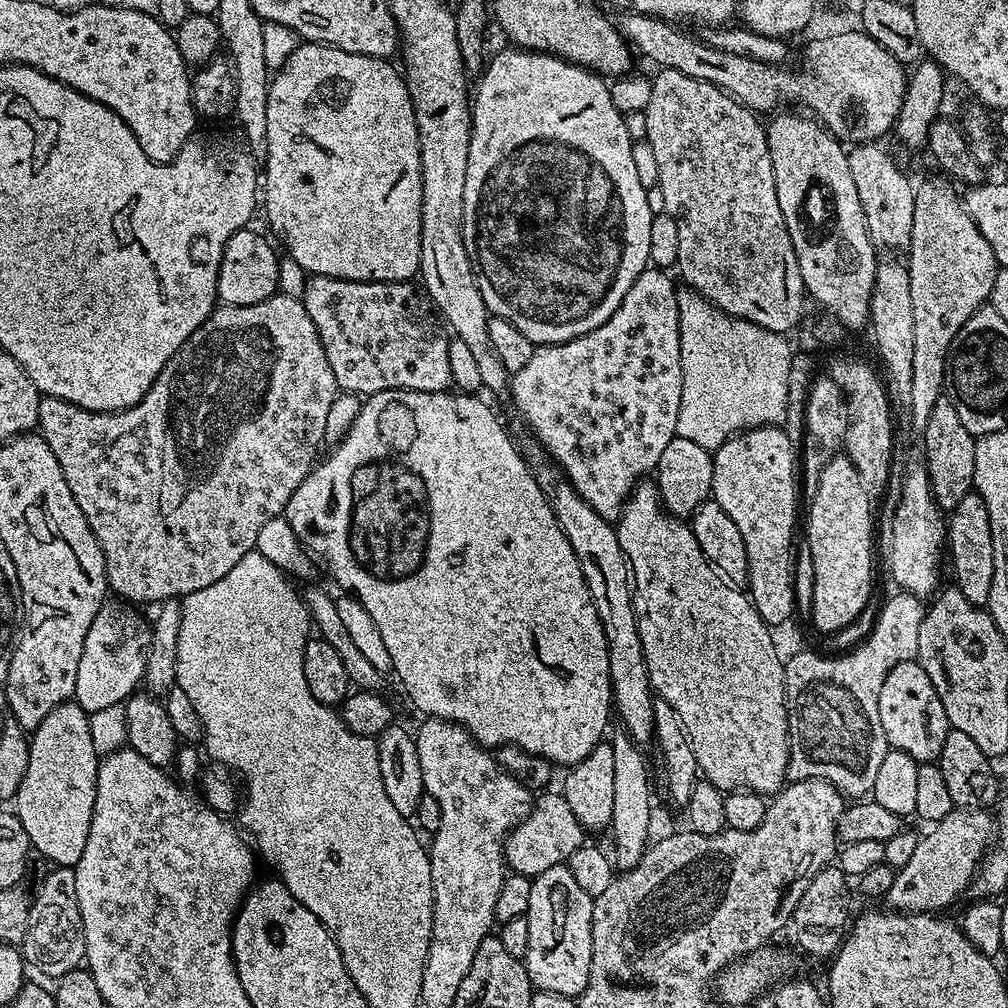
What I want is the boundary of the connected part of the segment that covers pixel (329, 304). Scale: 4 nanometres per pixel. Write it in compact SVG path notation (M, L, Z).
M315 274L307 277L308 285L302 291L302 299L306 306L306 314L310 314L310 322L318 330L318 338L326 350L326 358L330 362L330 370L334 370L336 387L341 393L355 394L361 398L367 398L378 394L382 390L391 388L409 388L415 392L447 392L452 384L452 375L450 374L450 350L448 342L449 333L442 327L441 317L438 315L436 306L428 296L428 293L415 288L415 283L405 282L403 280L339 280L333 276L317 276Z

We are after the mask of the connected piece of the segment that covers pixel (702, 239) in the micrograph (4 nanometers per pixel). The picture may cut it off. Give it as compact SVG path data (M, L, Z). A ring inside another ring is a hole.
M660 68L657 76L651 77L652 93L650 106L642 114L644 132L648 135L648 148L652 151L652 160L656 163L656 180L660 183L660 196L664 199L663 211L667 212L674 222L678 222L678 258L675 267L680 268L679 279L685 280L691 291L705 296L716 308L726 314L737 316L740 320L749 320L771 332L788 334L799 325L805 315L804 300L806 293L802 274L798 270L798 258L794 254L794 242L790 242L790 230L786 230L786 218L782 218L782 206L778 206L778 190L774 186L774 162L770 158L768 134L761 117L738 103L728 92L722 91L710 82L698 82L698 78L686 78L686 74L678 74L678 70Z

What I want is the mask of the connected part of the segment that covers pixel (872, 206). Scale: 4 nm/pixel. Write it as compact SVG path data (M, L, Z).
M879 143L855 145L848 152L850 175L854 177L854 187L858 190L858 202L862 202L862 214L866 218L866 226L873 244L884 248L907 249L914 230L914 198L916 188L908 181L908 176L896 165L896 160Z

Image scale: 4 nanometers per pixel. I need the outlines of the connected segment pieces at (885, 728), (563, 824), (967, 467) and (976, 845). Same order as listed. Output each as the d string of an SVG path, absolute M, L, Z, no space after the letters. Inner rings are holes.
M907 660L886 674L882 694L878 694L878 719L882 722L882 734L886 734L889 749L910 754L917 762L939 761L950 725L946 710L942 710L942 698L938 698L934 682L930 682L919 662Z
M545 791L535 797L532 813L504 841L504 859L507 867L515 875L529 878L538 877L546 870L550 870L559 864L564 864L576 850L586 844L584 827L578 822L578 818L574 818L574 814L570 811L570 806L566 806L566 798L559 791L552 791Z
M941 394L938 402L934 402L934 410L930 410L930 418L922 429L924 436L923 467L928 473L928 485L932 487L932 496L941 510L951 510L966 498L968 492L973 491L974 485L974 446L977 437L962 426L958 419L958 410L954 410L954 402L950 402L947 394Z
M956 808L942 818L929 836L920 836L910 862L902 866L886 897L887 907L898 912L939 913L948 908L963 892L969 891L976 869L994 840L994 820L979 808Z

